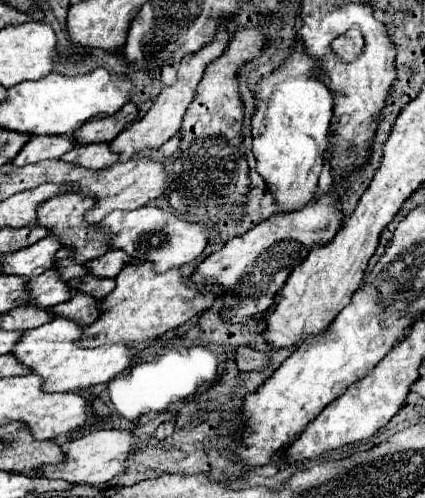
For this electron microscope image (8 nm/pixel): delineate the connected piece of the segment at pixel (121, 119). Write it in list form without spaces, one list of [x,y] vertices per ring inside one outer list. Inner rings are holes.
[[[129,101],[129,105],[125,105],[113,117],[105,117],[101,121],[89,121],[89,125],[83,125],[83,129],[73,135],[77,137],[77,143],[113,141],[117,137],[117,133],[121,133],[123,127],[137,117],[137,113],[139,113],[137,105],[133,101]]]

